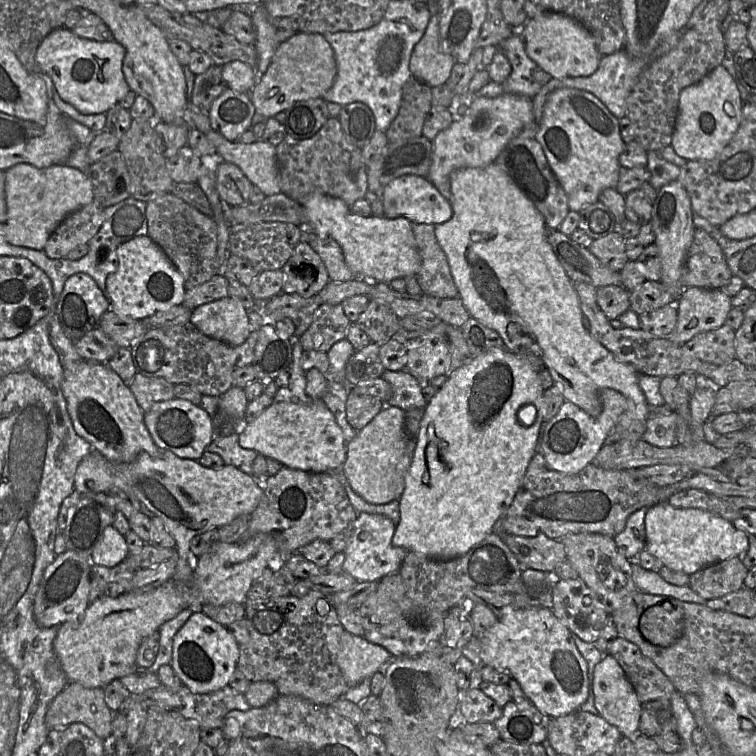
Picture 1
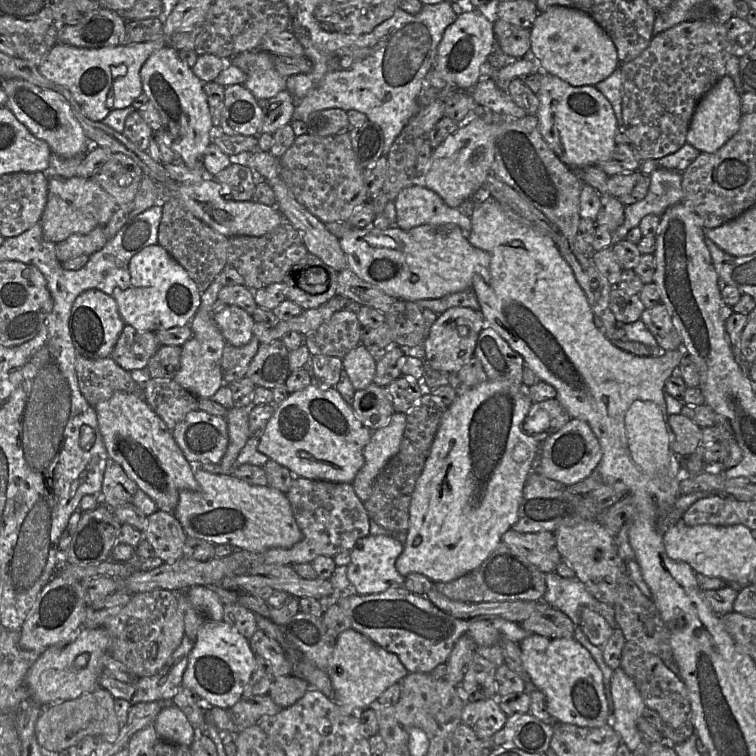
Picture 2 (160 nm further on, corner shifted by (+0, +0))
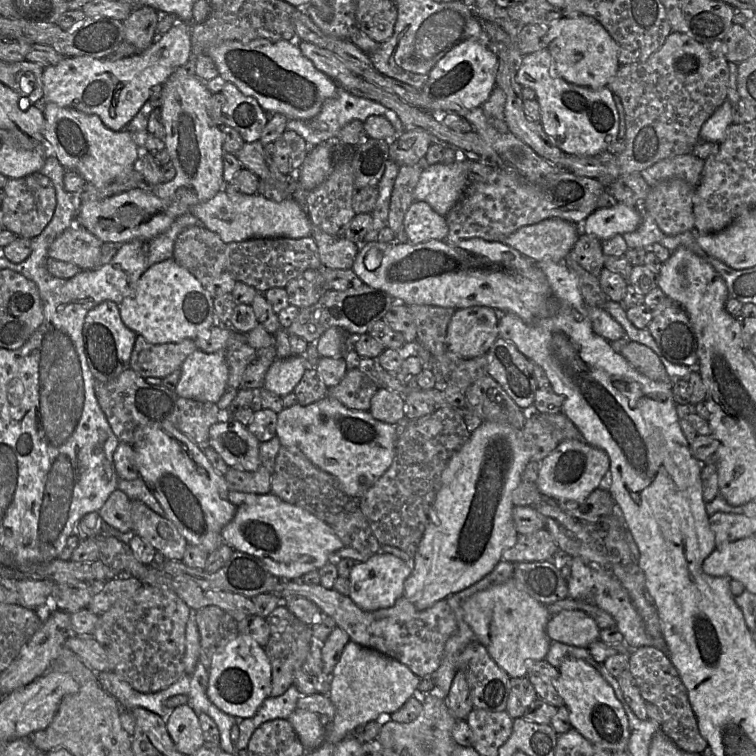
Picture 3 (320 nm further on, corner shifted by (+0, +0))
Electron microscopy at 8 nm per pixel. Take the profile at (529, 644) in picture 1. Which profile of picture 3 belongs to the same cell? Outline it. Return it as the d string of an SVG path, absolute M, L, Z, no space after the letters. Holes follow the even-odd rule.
M577 658L565 659L558 667L556 689L569 710L572 728L609 751L628 751L630 731L624 709L611 685L591 664Z

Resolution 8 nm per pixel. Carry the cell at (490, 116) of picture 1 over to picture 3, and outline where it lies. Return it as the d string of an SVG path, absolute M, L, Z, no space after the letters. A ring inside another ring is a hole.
M466 155L453 162L427 165L413 192L413 201L424 201L442 216L453 208L465 191L467 177Z

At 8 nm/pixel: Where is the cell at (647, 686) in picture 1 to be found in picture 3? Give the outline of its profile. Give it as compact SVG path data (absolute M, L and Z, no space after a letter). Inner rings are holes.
M654 646L637 647L630 653L628 669L644 700L659 709L662 717L660 730L679 749L688 753L702 754L708 743L699 732L686 687L670 658Z

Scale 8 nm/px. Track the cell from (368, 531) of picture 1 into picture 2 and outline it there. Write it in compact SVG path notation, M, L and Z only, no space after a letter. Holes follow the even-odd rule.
M368 535L357 540L350 551L347 576L353 592L360 595L377 594L390 587L404 585L405 576L396 568L396 561L403 552L404 545L397 539L386 535Z

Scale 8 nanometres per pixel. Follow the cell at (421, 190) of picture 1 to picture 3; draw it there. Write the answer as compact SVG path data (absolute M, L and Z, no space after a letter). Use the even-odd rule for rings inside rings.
M413 201L403 221L407 242L419 244L429 240L445 240L448 225L445 216L435 212L424 201Z

